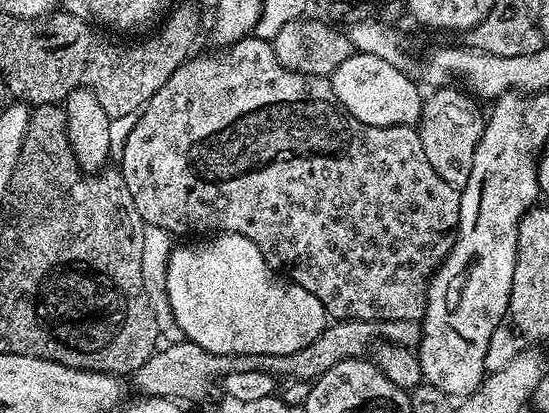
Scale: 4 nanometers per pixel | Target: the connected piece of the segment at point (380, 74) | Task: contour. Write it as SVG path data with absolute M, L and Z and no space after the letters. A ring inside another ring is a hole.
M354 53L346 57L338 69L334 69L330 82L338 101L351 115L358 117L358 121L379 127L407 127L419 124L420 110L424 104L422 94L410 76L408 71L399 71L394 69L394 65L382 61L382 57Z

